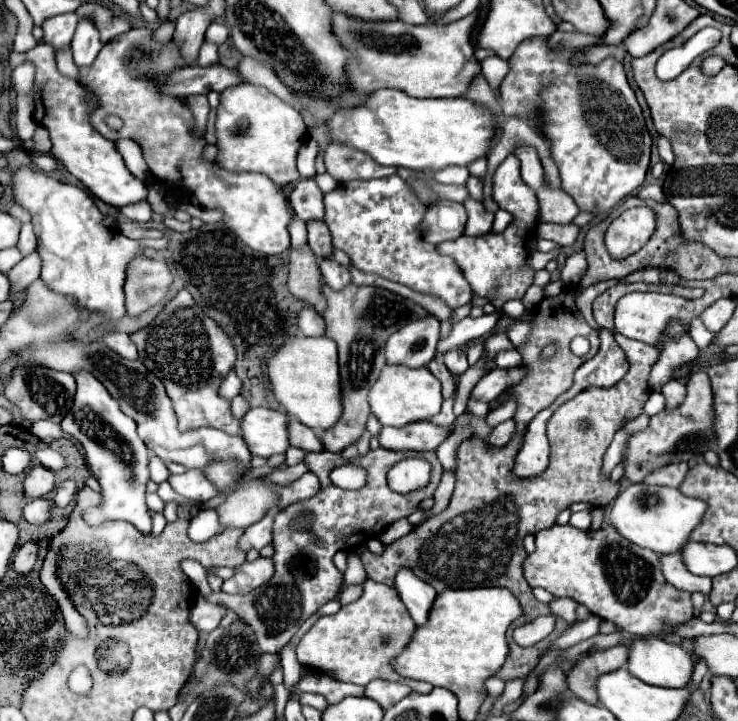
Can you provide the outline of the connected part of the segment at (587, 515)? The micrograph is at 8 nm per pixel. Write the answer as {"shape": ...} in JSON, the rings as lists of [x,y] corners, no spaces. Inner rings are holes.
{"shape":[[[591,511],[573,513],[573,515],[571,515],[571,521],[569,521],[569,525],[573,525],[573,527],[577,527],[577,529],[583,529],[583,531],[587,531],[587,529],[591,527]]]}

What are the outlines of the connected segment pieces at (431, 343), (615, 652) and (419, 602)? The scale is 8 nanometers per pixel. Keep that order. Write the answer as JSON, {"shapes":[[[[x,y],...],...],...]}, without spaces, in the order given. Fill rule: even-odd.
{"shapes":[[[[425,315],[417,321],[409,321],[397,333],[391,335],[385,347],[387,363],[405,363],[407,367],[423,367],[435,357],[439,341],[439,319]]],[[[617,645],[607,651],[595,651],[595,653],[583,657],[581,661],[577,661],[573,671],[567,675],[567,683],[569,683],[571,691],[579,699],[583,699],[591,705],[597,705],[599,699],[595,693],[595,681],[605,673],[625,667],[627,653],[629,653],[627,645]]],[[[399,571],[395,577],[395,589],[399,593],[399,599],[405,603],[411,619],[415,625],[425,625],[429,619],[429,611],[433,607],[433,601],[437,597],[435,589],[427,583],[423,583],[413,571]]]]}

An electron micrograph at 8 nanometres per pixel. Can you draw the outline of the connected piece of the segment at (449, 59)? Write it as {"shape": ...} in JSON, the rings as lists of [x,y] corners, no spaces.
{"shape":[[[479,9],[447,25],[409,25],[397,21],[375,27],[333,13],[333,27],[339,41],[355,55],[355,63],[349,67],[351,87],[355,91],[371,93],[381,87],[391,87],[411,97],[463,97],[481,73],[481,63],[475,59],[475,45],[471,41],[477,17]]]}

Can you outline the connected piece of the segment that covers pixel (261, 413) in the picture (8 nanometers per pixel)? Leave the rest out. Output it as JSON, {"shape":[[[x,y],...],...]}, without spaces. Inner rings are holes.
{"shape":[[[253,407],[241,419],[241,437],[247,443],[249,451],[259,457],[285,453],[289,449],[287,423],[287,413],[267,407]]]}

